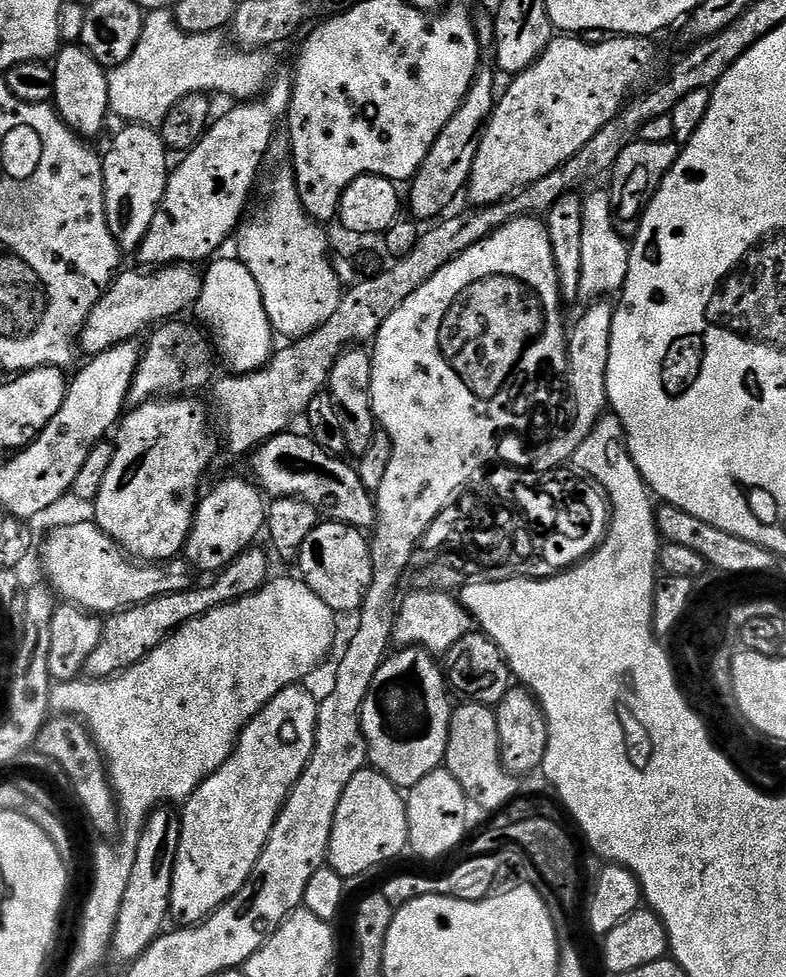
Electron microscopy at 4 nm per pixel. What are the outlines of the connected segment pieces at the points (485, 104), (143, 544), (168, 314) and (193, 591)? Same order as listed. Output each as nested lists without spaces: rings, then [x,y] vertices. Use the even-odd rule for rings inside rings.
[[[488,66],[481,67],[480,71],[476,73],[476,78],[472,83],[470,90],[467,92],[466,98],[463,100],[462,106],[455,112],[454,117],[450,118],[450,122],[443,127],[443,130],[438,134],[438,138],[435,139],[434,144],[430,148],[429,154],[422,162],[422,166],[416,172],[416,175],[412,178],[409,187],[410,196],[406,198],[410,202],[409,212],[417,221],[427,222],[433,221],[438,217],[441,217],[442,213],[458,196],[463,193],[463,190],[467,187],[469,175],[473,170],[474,158],[477,157],[478,146],[481,145],[482,134],[484,128],[488,124],[489,118],[492,116],[492,112],[495,108],[495,101],[498,96],[498,88],[496,92],[496,75],[493,67]]]
[[[161,398],[158,400],[148,400],[145,404],[137,404],[121,419],[115,429],[114,437],[114,458],[110,461],[110,470],[106,470],[106,478],[102,481],[102,490],[97,494],[94,501],[96,516],[94,522],[109,538],[115,540],[129,556],[140,562],[167,562],[179,557],[184,551],[184,544],[188,540],[188,535],[192,529],[192,517],[194,515],[194,505],[197,503],[197,493],[192,493],[200,484],[200,479],[204,476],[204,471],[208,468],[208,463],[212,460],[212,455],[216,452],[216,444],[212,441],[212,436],[208,433],[208,412],[196,401],[196,398]]]
[[[169,264],[144,271],[148,272],[121,271],[94,310],[90,310],[90,318],[86,318],[78,337],[79,351],[83,355],[85,352],[85,357],[102,354],[122,342],[139,337],[139,332],[147,333],[179,317],[184,314],[180,312],[188,312],[193,307],[202,293],[205,273],[196,264]]]
[[[253,546],[242,553],[234,562],[224,567],[223,572],[215,577],[213,584],[205,588],[193,586],[186,590],[178,590],[174,594],[162,594],[153,600],[134,604],[131,608],[123,608],[121,612],[113,612],[104,620],[102,638],[98,638],[98,650],[90,654],[84,666],[84,672],[93,680],[106,680],[124,672],[130,666],[142,662],[142,658],[158,647],[162,641],[176,632],[186,622],[206,614],[223,604],[246,598],[267,584],[269,553],[263,552],[260,546]]]

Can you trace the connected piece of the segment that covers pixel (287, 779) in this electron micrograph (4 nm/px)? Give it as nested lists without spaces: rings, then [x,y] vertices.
[[[291,684],[286,690],[274,694],[274,698],[270,698],[264,709],[240,732],[240,741],[230,758],[226,758],[226,762],[222,762],[222,766],[218,766],[218,770],[214,770],[214,774],[203,780],[194,794],[183,801],[180,841],[170,890],[170,916],[173,921],[176,919],[177,925],[191,926],[207,920],[226,901],[234,898],[250,878],[282,806],[312,756],[319,709],[317,697],[312,697],[300,684]]]

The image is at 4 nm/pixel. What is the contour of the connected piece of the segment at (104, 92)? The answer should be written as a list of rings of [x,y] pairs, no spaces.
[[[69,43],[61,47],[54,57],[54,107],[71,128],[81,138],[93,138],[110,120],[108,106],[108,72],[79,43]]]

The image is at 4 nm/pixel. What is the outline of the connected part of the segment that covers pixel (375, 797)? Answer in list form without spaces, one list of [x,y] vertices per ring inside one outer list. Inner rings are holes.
[[[366,766],[354,774],[354,778],[350,778],[350,786],[342,790],[338,810],[334,814],[334,826],[330,830],[327,863],[340,876],[351,878],[394,859],[408,847],[408,805],[401,789],[381,772]]]

